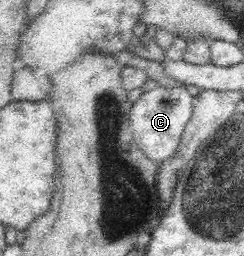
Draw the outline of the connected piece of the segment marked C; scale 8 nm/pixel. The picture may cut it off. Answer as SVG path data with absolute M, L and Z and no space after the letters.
M155 85L145 91L139 100L132 104L130 112L130 128L135 138L135 144L157 166L165 159L171 158L179 141L181 141L185 125L192 115L192 96L183 85L165 87Z

